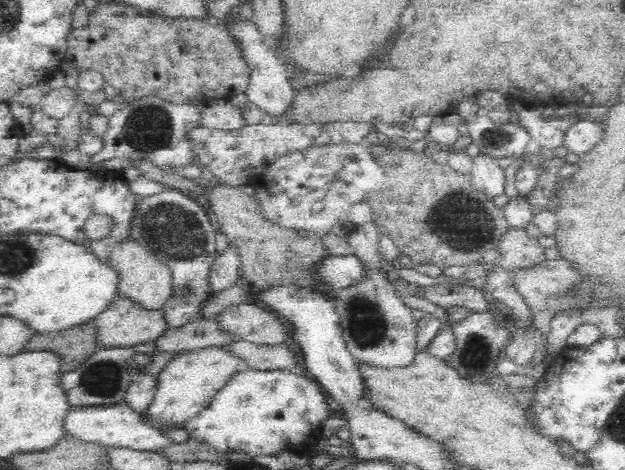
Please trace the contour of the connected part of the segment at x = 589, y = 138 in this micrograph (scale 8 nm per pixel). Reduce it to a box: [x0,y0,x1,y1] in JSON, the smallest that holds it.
[564,117,604,155]

